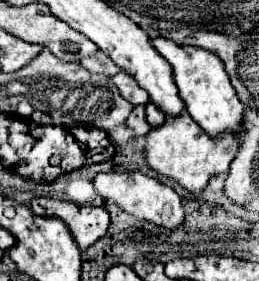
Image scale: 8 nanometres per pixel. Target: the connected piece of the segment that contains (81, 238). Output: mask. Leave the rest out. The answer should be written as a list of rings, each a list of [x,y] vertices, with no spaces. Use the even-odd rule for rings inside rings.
[[[42,196],[42,198],[34,198],[30,208],[38,216],[56,216],[64,220],[80,250],[86,250],[90,244],[102,238],[110,224],[108,212],[98,206],[78,206],[74,202]]]

